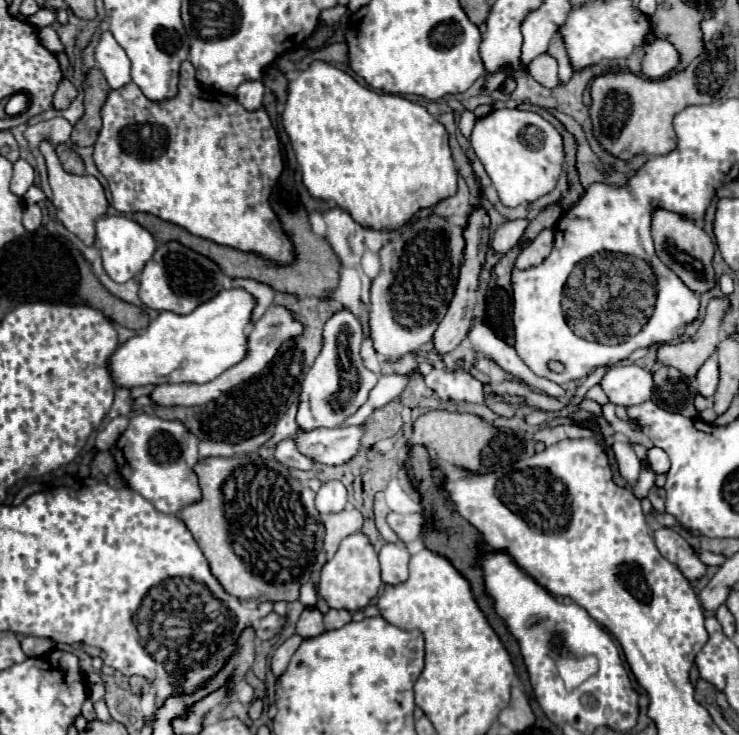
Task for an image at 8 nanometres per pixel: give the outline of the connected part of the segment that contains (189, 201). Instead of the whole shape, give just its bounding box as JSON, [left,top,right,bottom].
[94,60,292,264]

